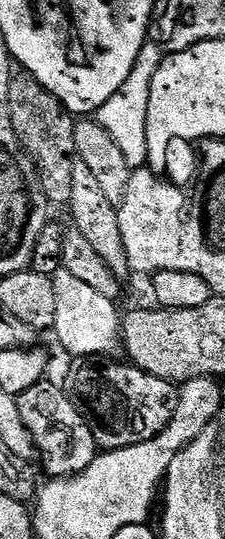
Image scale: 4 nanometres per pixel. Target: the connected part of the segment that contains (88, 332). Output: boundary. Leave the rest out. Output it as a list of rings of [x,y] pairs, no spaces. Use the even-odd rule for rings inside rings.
[[[63,267],[57,271],[52,282],[58,310],[54,336],[60,340],[61,347],[73,353],[76,359],[119,354],[122,349],[122,313],[116,310],[117,302],[106,299],[106,295],[90,287],[90,283],[82,283],[82,279],[70,275],[70,271]]]

